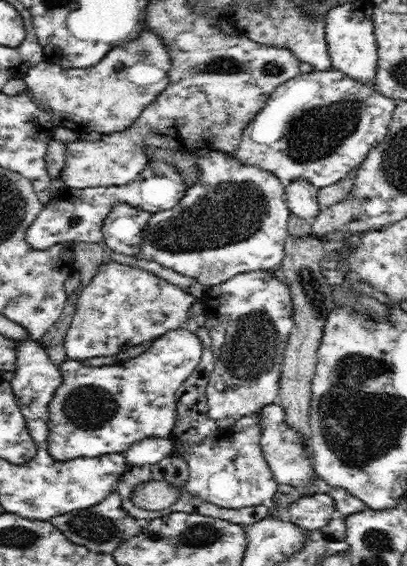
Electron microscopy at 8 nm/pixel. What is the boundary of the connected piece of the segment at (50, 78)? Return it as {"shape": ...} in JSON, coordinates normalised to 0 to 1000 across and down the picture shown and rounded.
{"shape":[[[356,49],[329,71],[270,87],[270,92],[231,117],[216,120],[157,120],[145,113],[123,113],[106,106],[74,120],[59,143],[69,150],[69,164],[93,175],[113,194],[128,198],[125,208],[140,223],[172,226],[192,240],[226,233],[270,239],[280,233],[310,230],[359,187],[378,182],[398,163],[408,161],[418,147],[413,127],[418,125],[418,94],[408,76],[393,62]]]}

